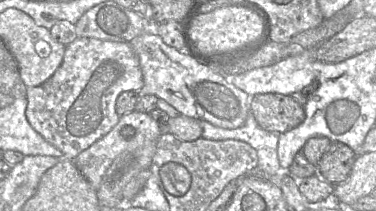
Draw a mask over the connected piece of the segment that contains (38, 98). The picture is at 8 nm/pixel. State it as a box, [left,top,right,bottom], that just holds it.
[26,37,143,160]

